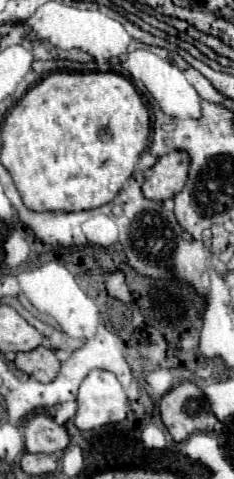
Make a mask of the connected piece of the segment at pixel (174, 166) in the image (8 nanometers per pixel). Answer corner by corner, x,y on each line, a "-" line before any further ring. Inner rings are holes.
171,151
157,159
157,163
145,173
143,193
153,201
165,201
175,197
189,175
189,153
187,151

